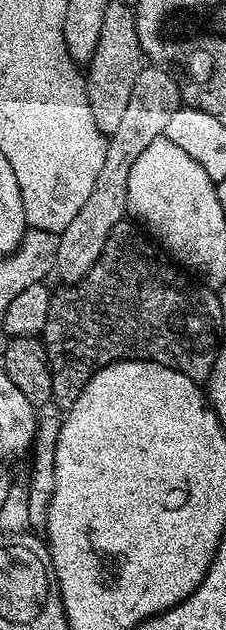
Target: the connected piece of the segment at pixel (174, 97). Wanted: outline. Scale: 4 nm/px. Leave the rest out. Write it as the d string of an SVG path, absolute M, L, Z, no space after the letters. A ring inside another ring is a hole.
M147 65L144 66L141 73L137 73L137 81L133 81L133 93L129 93L129 106L126 107L123 114L117 133L113 133L107 141L107 152L105 153L105 165L101 165L101 173L97 173L97 181L93 185L93 193L89 193L89 201L85 201L85 205L81 205L80 211L77 213L77 217L73 217L73 221L69 221L69 225L65 225L63 231L58 232L59 245L57 247L57 261L55 262L56 276L60 276L67 285L74 285L79 283L80 280L87 275L89 269L96 263L97 257L101 257L101 249L105 249L105 241L109 237L109 233L113 233L113 229L119 223L124 222L125 216L128 214L127 210L127 194L129 193L129 169L133 169L133 161L137 161L137 157L141 157L141 153L145 153L145 149L149 149L149 145L153 145L155 139L160 138L166 132L169 125L169 117L173 117L173 113L179 110L181 106L181 92L179 90L179 81L174 74L170 75L170 70L164 69L159 65Z

